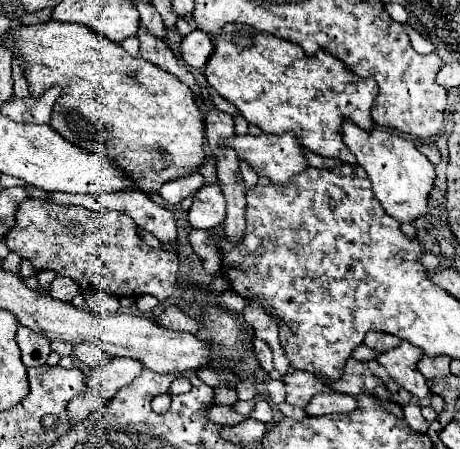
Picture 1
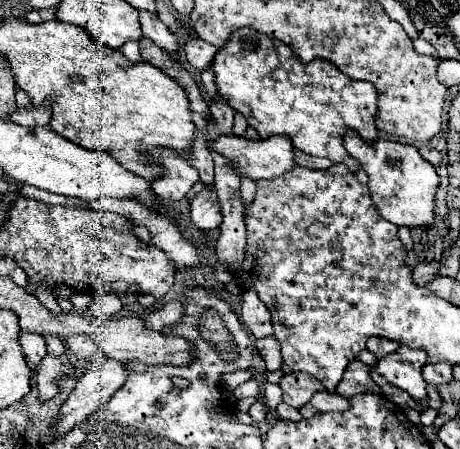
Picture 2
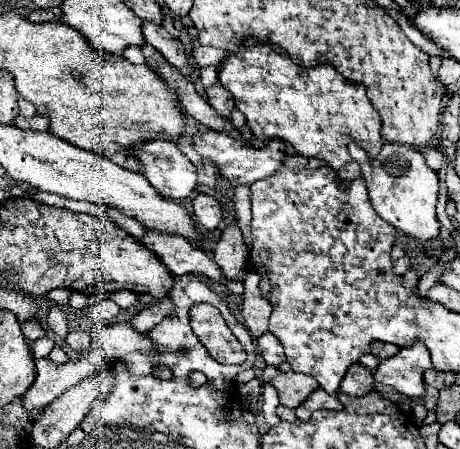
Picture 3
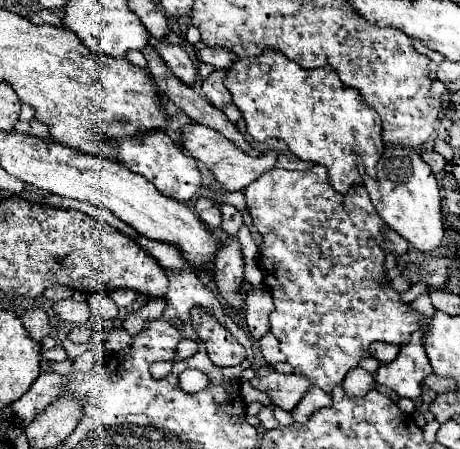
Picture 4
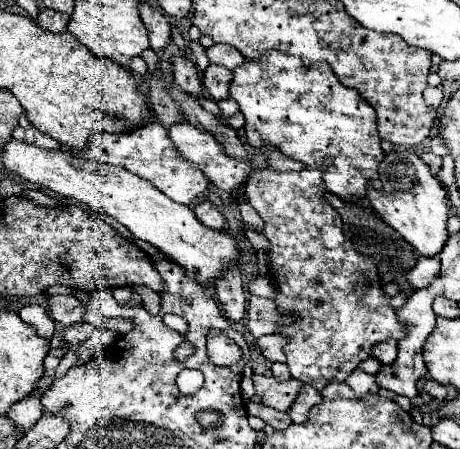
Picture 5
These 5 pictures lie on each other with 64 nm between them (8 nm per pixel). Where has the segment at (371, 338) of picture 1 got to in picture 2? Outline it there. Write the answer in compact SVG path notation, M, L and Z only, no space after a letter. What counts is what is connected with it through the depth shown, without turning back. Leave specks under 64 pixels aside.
M372 338L372 340L368 340L368 350L372 354L376 354L378 358L384 358L384 356L396 352L396 348L400 348L400 344L396 344L394 340L384 340L384 338Z

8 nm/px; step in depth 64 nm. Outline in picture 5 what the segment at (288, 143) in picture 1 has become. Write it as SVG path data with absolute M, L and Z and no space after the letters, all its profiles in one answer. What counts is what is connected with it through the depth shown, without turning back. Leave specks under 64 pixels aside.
M188 122L170 126L168 138L172 140L174 148L180 152L180 156L182 156L184 160L192 162L198 170L202 170L202 174L204 174L216 188L220 188L220 190L224 190L224 192L232 192L232 190L240 188L240 186L250 178L250 174L254 172L248 162L242 162L242 160L236 160L236 158L226 156L214 136L210 136L208 132L196 128L196 126L188 124Z

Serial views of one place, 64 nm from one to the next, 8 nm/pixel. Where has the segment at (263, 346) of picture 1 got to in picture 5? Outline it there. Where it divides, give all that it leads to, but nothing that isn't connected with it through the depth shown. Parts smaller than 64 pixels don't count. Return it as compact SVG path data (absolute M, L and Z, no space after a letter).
M272 334L272 336L262 336L258 338L258 346L262 354L270 362L284 362L284 346L286 346L286 336Z

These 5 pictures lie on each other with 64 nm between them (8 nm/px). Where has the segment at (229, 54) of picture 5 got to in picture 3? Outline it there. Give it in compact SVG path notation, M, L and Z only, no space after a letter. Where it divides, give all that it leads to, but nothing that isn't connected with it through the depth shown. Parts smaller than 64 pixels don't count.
M196 46L192 52L192 60L198 66L220 66L224 58L226 58L226 52L212 46Z

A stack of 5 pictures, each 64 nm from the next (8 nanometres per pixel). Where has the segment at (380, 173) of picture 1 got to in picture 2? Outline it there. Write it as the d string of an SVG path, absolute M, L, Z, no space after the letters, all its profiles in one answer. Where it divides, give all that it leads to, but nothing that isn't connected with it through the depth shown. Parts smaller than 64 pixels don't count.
M352 130L344 138L344 146L366 172L372 202L384 220L406 228L430 228L434 224L434 198L440 178L434 166L428 164L414 146L384 138L380 138L374 146L368 146Z

